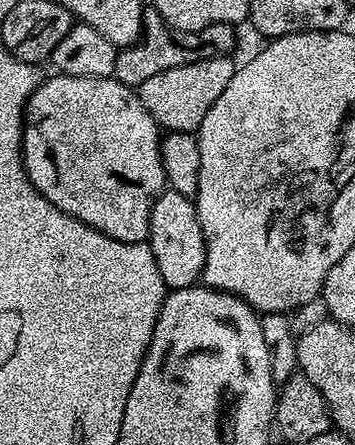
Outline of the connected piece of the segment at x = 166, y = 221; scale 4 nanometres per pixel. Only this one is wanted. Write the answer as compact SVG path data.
M171 188L159 194L152 206L152 223L148 225L146 241L152 247L158 272L169 291L194 286L201 281L204 263L208 260L208 245L204 243L200 213L193 199Z

